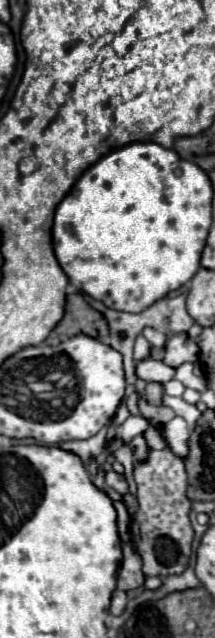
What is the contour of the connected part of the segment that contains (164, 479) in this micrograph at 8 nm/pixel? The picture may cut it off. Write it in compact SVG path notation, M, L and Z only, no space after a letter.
M148 449L146 461L134 461L134 479L138 485L138 511L132 515L130 531L132 531L132 545L142 557L142 571L144 575L168 577L178 575L188 567L194 529L190 525L190 499L186 497L186 471L182 459L178 459L170 449L154 451Z

